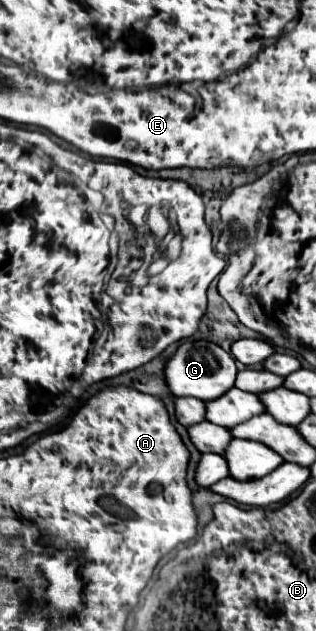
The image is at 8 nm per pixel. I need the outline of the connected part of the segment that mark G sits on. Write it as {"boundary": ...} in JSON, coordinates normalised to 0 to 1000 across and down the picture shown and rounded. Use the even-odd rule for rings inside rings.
{"boundary":[[[589,540],[563,550],[525,578],[525,607],[557,629],[627,629],[639,635],[703,629],[747,601],[747,572],[696,547],[665,540]]]}

